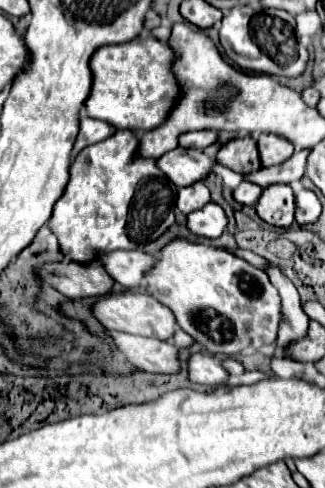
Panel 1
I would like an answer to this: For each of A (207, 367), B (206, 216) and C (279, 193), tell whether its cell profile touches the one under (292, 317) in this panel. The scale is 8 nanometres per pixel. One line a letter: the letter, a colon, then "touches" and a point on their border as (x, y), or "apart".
A: apart
B: apart
C: apart

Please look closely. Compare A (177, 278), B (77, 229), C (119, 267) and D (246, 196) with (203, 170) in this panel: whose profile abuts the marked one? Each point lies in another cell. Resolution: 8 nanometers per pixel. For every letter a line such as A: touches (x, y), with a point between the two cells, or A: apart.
A: apart
B: touches (163, 171)
C: apart
D: apart

